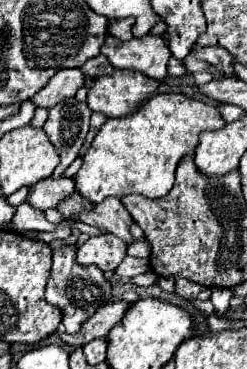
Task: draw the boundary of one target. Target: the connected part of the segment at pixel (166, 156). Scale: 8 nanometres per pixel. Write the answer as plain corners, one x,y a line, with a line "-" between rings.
163,93
163,95
153,95
147,99
139,109
127,117
119,119
107,119
105,125
99,129
95,135
91,147
87,149
83,157
83,165
75,175
75,189
81,193
81,197
89,199
105,199
105,197
123,197
129,193
139,193
149,199
159,199
165,197
175,181
175,167
181,161
183,155
195,153
197,139
201,131
207,129
221,129
225,121
221,119
219,111
213,105
207,105
197,99
189,99
181,93

